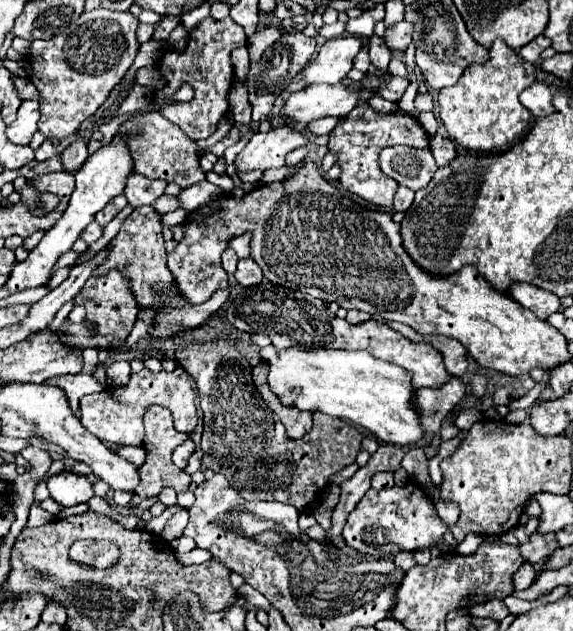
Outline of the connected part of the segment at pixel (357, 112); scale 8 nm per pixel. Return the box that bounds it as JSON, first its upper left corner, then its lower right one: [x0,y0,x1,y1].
[327,103,429,209]

